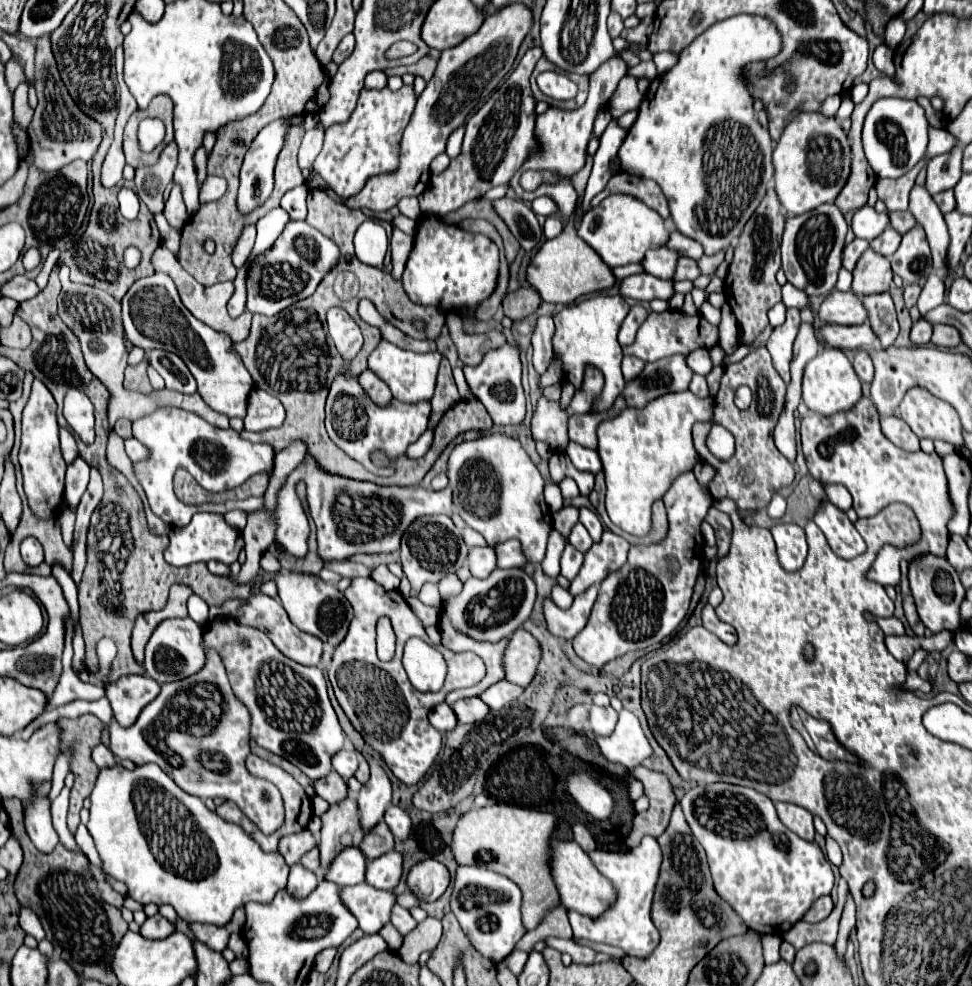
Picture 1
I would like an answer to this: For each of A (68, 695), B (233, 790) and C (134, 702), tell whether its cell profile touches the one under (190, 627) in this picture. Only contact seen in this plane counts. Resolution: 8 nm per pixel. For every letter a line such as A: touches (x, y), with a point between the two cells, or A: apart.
A: apart
B: touches (192, 674)
C: touches (153, 679)

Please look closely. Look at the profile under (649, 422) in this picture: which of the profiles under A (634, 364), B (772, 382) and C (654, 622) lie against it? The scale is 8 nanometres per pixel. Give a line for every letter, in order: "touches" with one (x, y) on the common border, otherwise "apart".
A: apart
B: touches (692, 436)
C: touches (674, 480)

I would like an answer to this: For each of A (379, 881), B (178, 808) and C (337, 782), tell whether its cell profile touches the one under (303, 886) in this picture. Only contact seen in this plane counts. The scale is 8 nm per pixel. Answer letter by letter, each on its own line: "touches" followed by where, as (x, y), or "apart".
A: apart
B: touches (287, 877)
C: apart

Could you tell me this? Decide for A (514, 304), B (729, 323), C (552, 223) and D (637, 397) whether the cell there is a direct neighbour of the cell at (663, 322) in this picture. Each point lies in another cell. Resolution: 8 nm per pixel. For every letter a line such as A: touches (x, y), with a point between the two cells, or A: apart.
A: apart
B: touches (718, 335)
C: apart
D: touches (666, 357)

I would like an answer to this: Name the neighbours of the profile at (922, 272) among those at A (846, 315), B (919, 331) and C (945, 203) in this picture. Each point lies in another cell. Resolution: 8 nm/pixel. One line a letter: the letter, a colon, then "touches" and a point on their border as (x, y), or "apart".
A: apart
B: apart
C: apart

